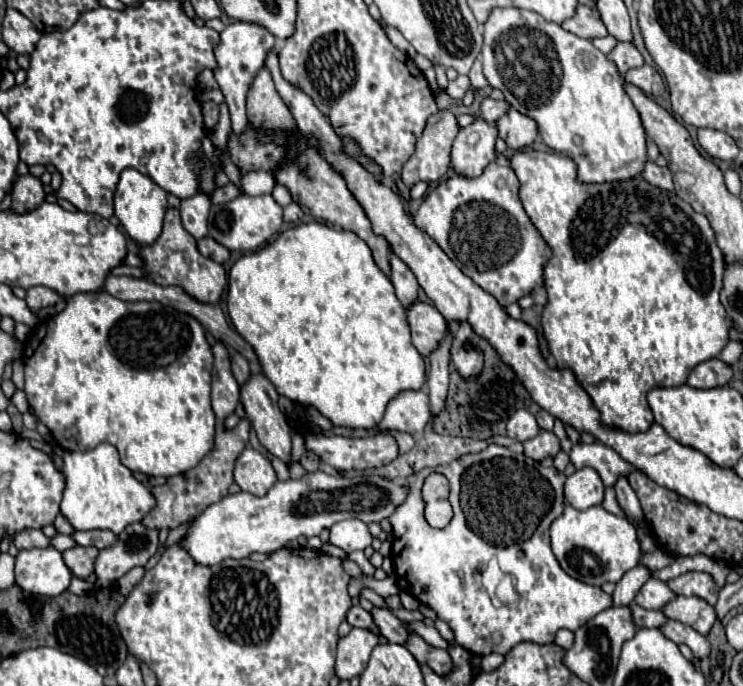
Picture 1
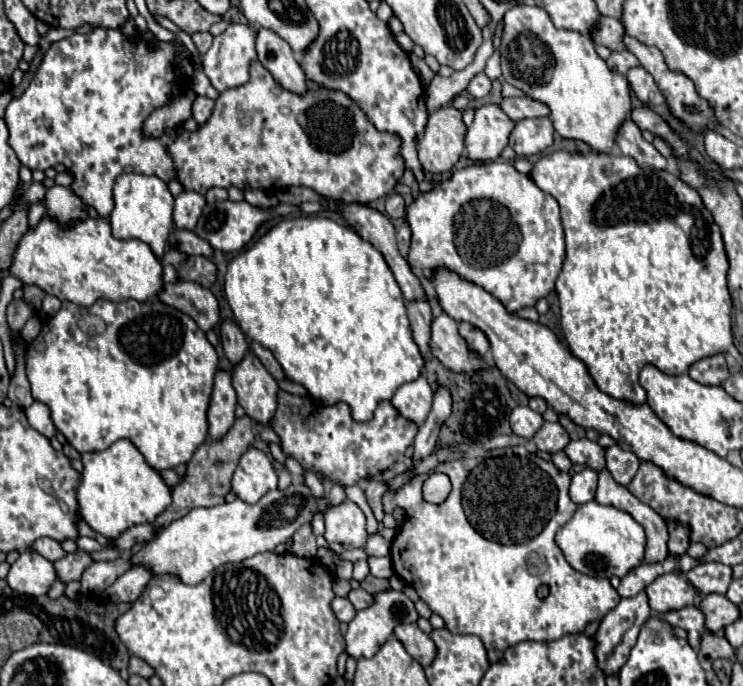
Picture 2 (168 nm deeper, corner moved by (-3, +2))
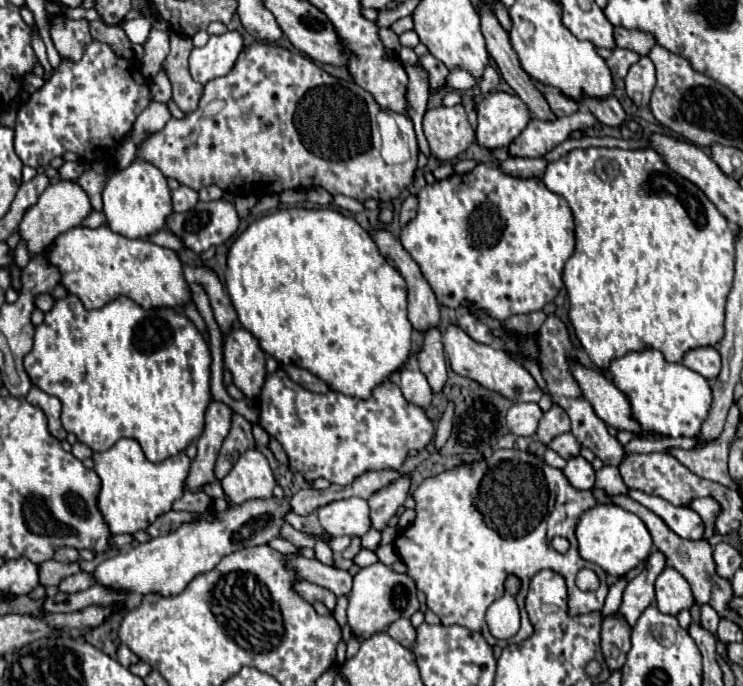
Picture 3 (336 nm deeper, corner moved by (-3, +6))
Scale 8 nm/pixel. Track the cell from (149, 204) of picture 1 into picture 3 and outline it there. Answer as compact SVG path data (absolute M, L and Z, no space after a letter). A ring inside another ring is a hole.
M132 161L126 169L114 173L108 179L102 197L108 227L130 239L144 239L164 229L166 217L168 213L172 213L172 199L166 177L148 161Z

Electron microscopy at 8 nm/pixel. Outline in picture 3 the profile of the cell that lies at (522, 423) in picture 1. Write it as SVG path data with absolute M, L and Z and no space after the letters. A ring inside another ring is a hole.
M514 403L506 419L514 435L534 435L540 417L542 417L542 409L538 407L538 403Z

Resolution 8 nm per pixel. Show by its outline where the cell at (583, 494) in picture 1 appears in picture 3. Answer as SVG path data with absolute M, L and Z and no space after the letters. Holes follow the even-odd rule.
M580 455L568 459L568 465L564 467L564 475L576 489L594 487L594 467Z

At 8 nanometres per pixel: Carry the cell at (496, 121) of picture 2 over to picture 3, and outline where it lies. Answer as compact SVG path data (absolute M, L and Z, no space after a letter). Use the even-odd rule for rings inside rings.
M494 91L478 103L476 139L484 149L510 145L528 125L532 113L518 95Z

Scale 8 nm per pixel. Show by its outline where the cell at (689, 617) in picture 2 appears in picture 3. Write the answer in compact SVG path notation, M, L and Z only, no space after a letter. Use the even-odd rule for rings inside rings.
M704 605L702 607L702 625L714 633L718 627L718 621L720 621L720 615L710 605Z

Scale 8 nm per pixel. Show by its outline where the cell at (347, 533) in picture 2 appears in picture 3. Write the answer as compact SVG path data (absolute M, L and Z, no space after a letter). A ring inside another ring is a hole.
M360 497L332 501L326 507L318 507L316 515L322 529L334 537L338 535L364 535L370 529L370 509L368 501Z

